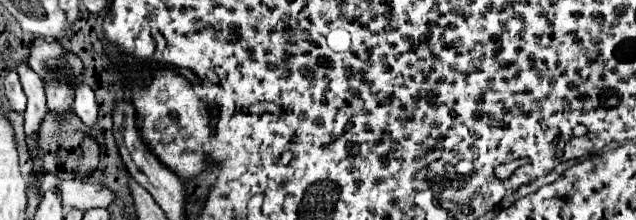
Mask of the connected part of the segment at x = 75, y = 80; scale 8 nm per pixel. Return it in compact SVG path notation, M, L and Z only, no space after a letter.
M38 36L30 44L28 66L44 80L44 90L46 90L46 98L48 98L48 110L52 114L70 112L72 110L72 102L74 102L74 86L80 84L82 72L84 72L82 60L72 50L62 46L60 42L46 42L44 38Z

